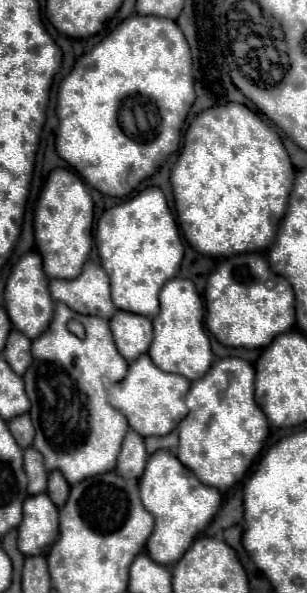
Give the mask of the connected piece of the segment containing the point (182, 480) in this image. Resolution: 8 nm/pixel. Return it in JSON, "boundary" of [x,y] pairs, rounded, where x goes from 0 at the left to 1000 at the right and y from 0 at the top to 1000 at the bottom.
{"boundary":[[[515,759],[489,769],[469,803],[456,806],[456,840],[469,857],[502,870],[502,897],[482,907],[476,927],[502,948],[534,954],[560,954],[593,941],[599,927],[625,917],[625,911],[684,884],[723,836],[704,823],[664,820],[560,762]]]}

